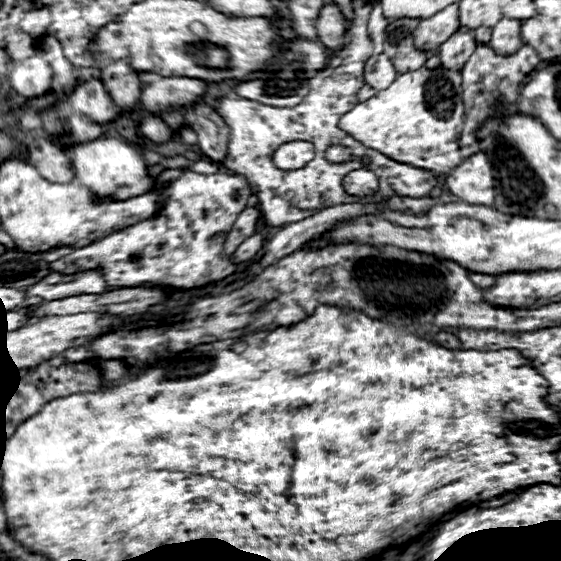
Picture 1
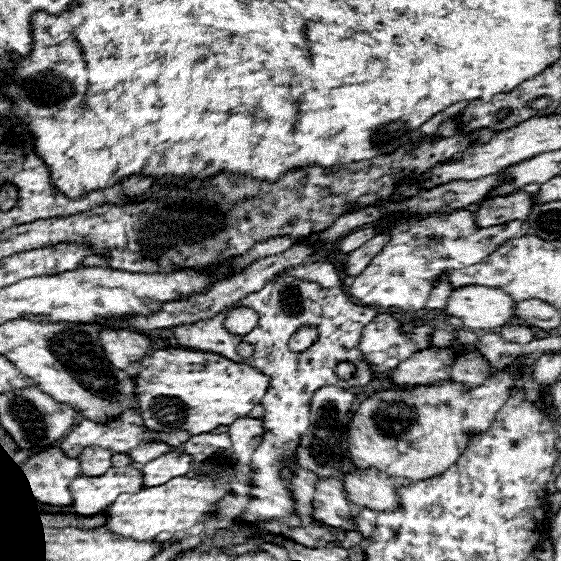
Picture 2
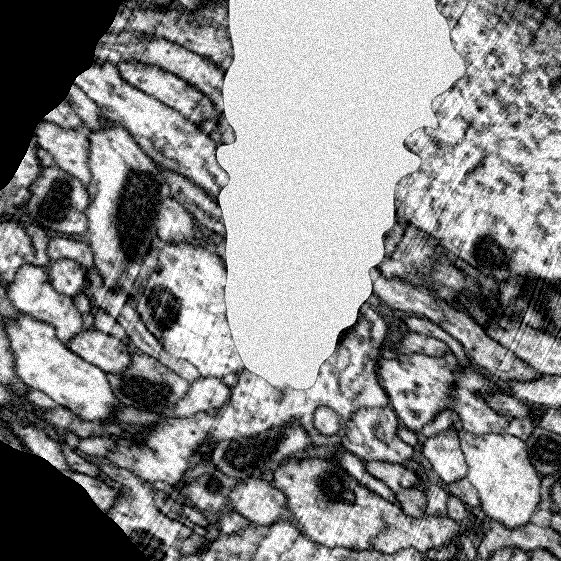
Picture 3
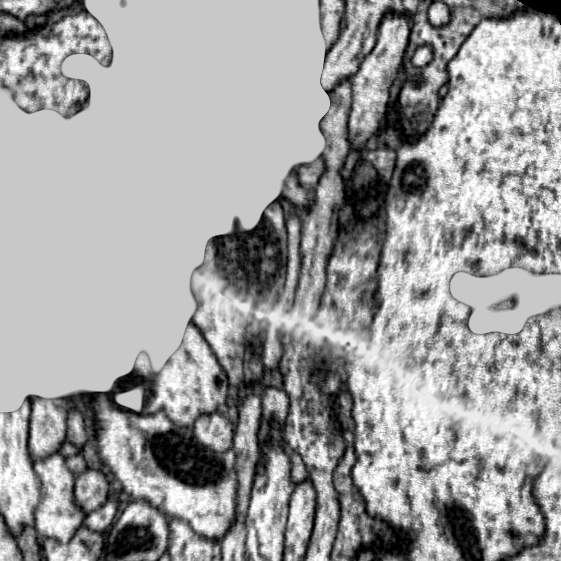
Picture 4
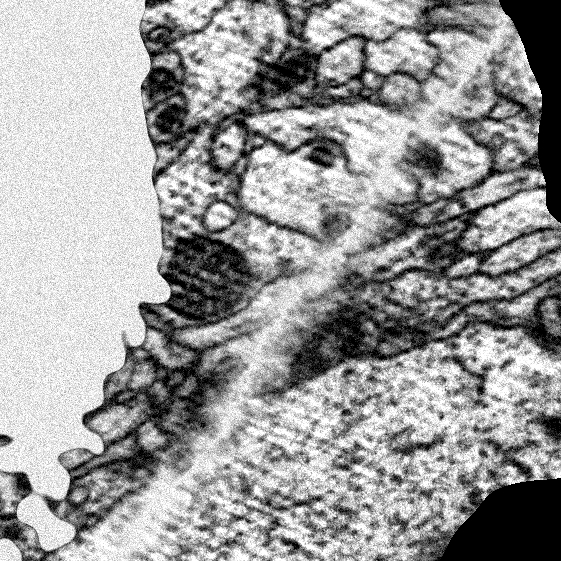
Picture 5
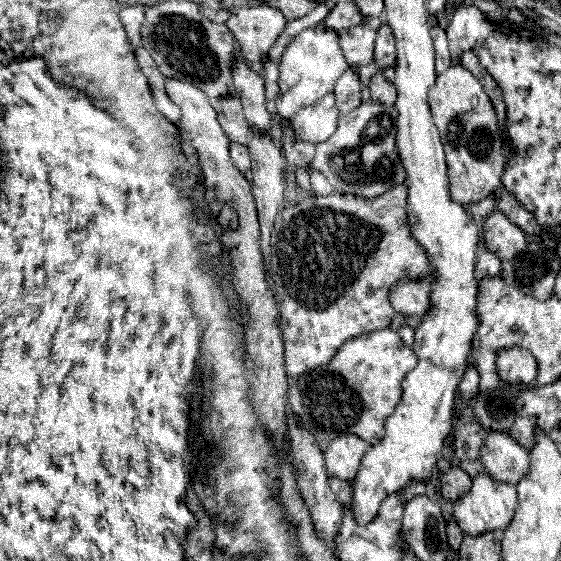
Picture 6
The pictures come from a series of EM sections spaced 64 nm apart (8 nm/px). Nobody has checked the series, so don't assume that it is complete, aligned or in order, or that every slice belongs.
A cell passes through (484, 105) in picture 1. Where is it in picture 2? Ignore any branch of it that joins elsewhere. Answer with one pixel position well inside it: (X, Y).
(122, 435)

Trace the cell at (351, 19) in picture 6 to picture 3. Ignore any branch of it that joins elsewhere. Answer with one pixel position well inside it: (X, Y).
(456, 509)

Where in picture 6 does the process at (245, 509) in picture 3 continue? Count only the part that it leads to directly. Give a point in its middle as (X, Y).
(505, 239)

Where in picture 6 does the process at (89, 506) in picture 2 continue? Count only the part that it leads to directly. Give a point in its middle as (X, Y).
(489, 506)

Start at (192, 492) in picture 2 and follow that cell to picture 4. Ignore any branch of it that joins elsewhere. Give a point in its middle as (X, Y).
(6, 477)

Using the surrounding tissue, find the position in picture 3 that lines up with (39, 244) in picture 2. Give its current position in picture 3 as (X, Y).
(191, 81)

